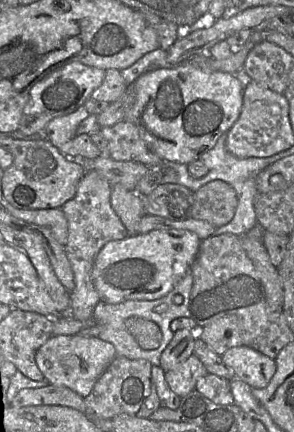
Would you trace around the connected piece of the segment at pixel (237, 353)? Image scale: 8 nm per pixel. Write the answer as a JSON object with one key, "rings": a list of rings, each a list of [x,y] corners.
{"rings":[[[245,345],[228,349],[222,360],[237,379],[258,389],[268,386],[277,369],[275,359]]]}

